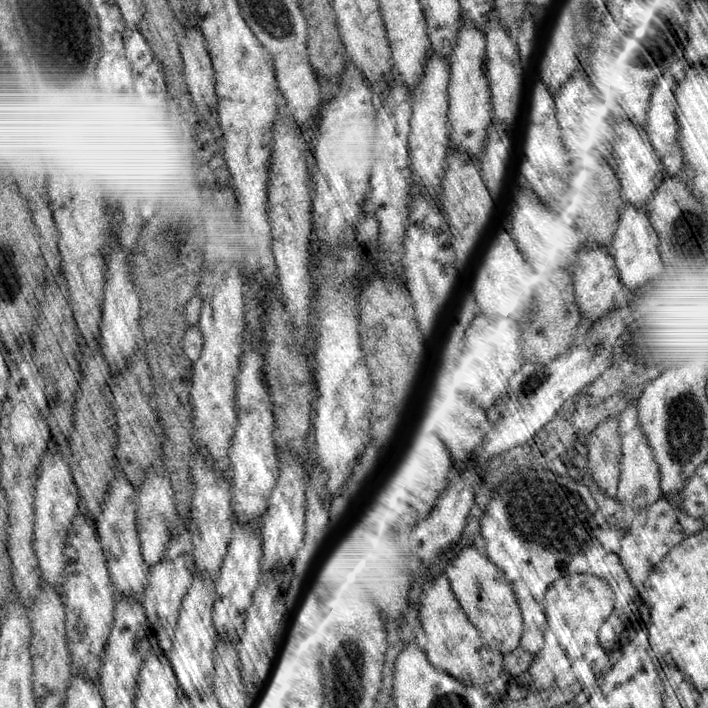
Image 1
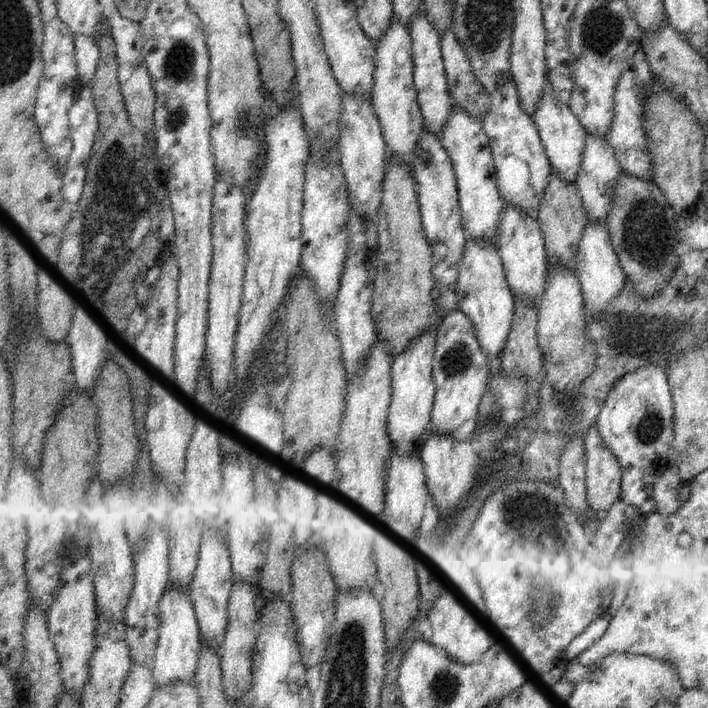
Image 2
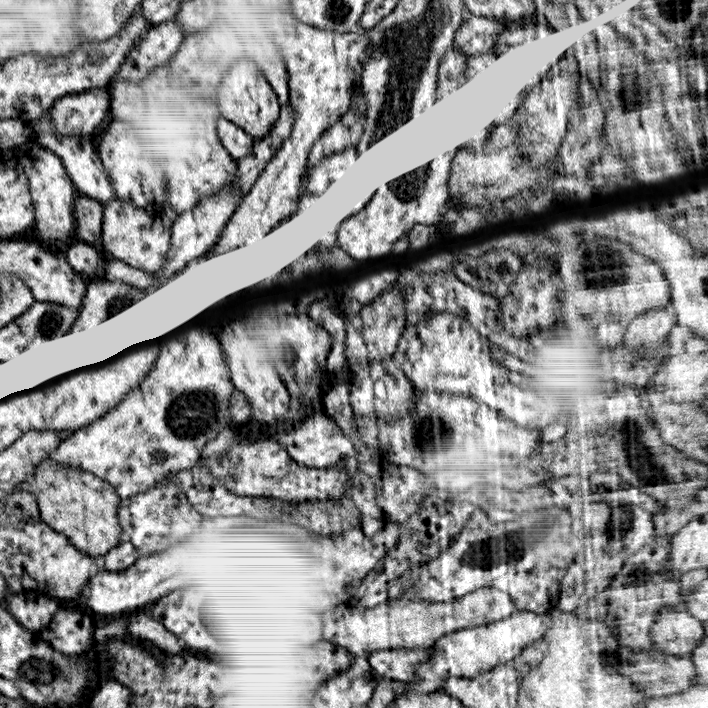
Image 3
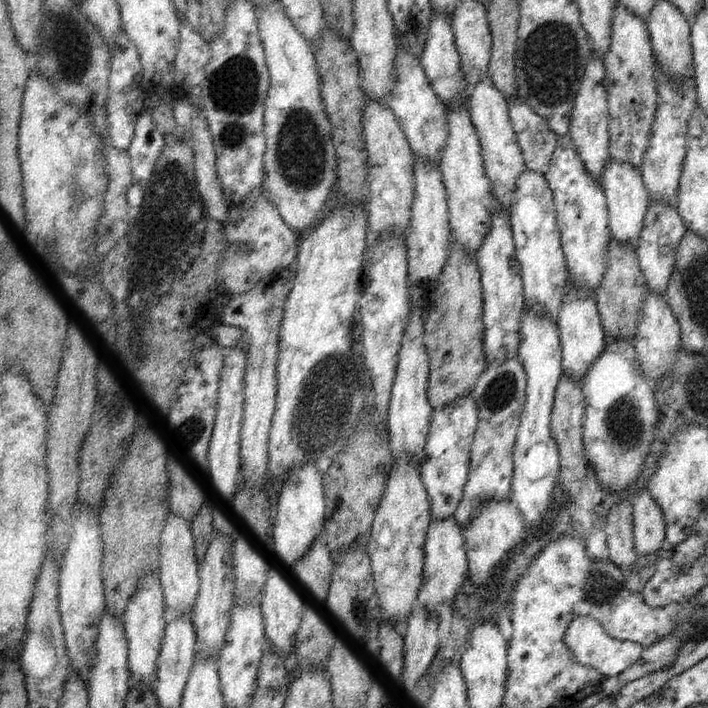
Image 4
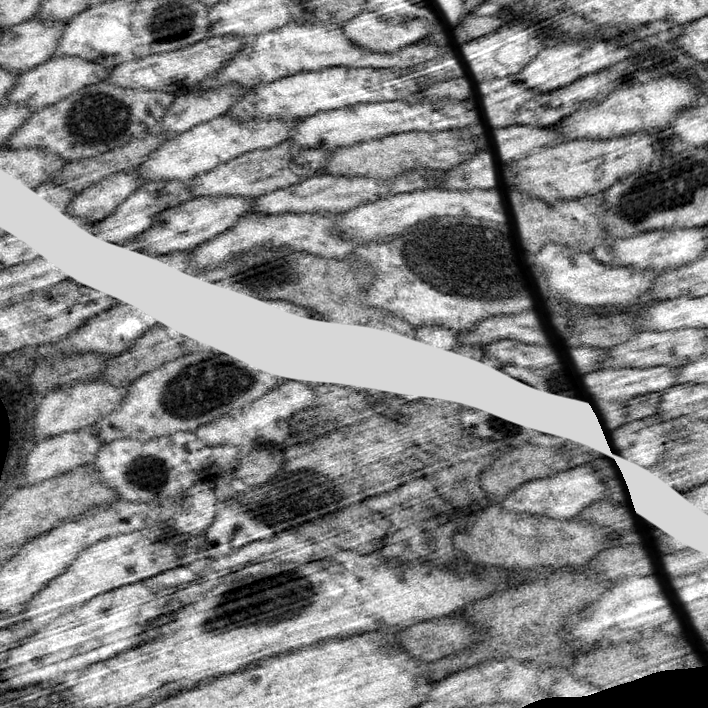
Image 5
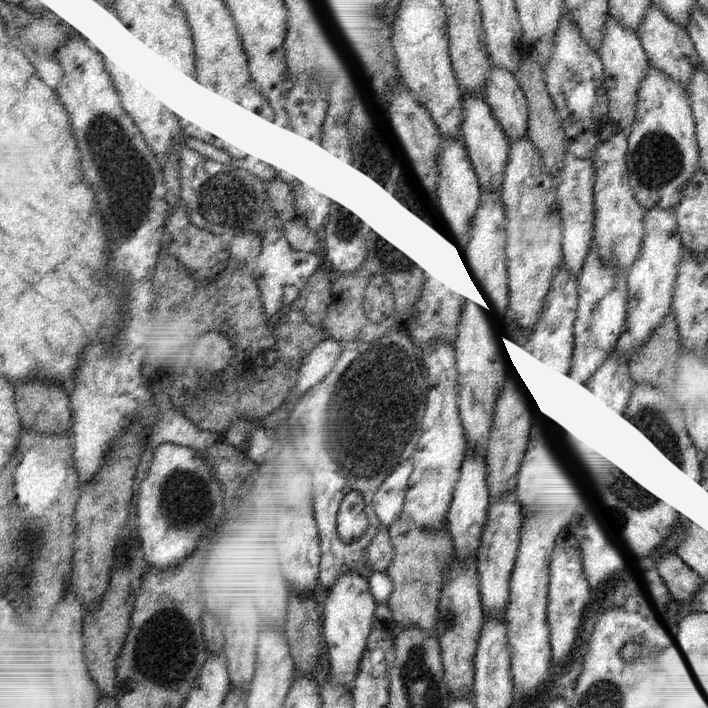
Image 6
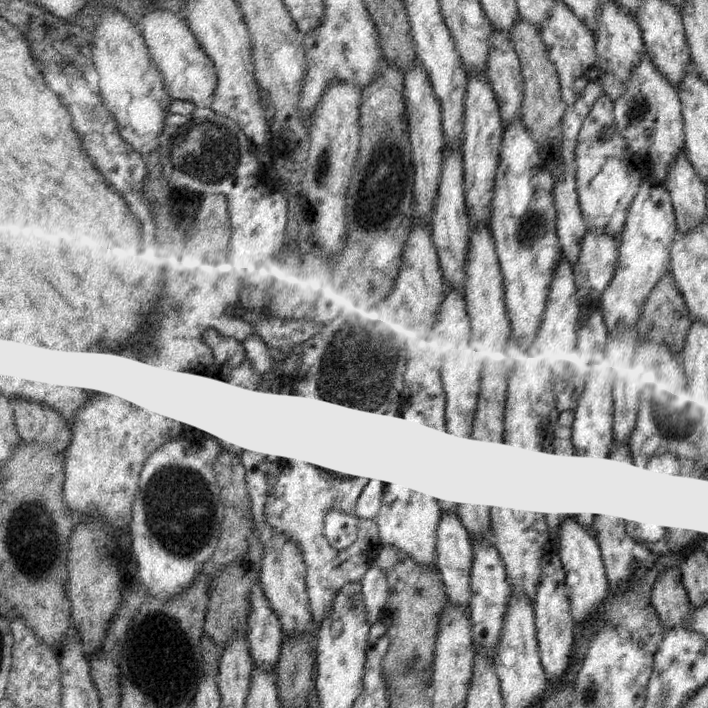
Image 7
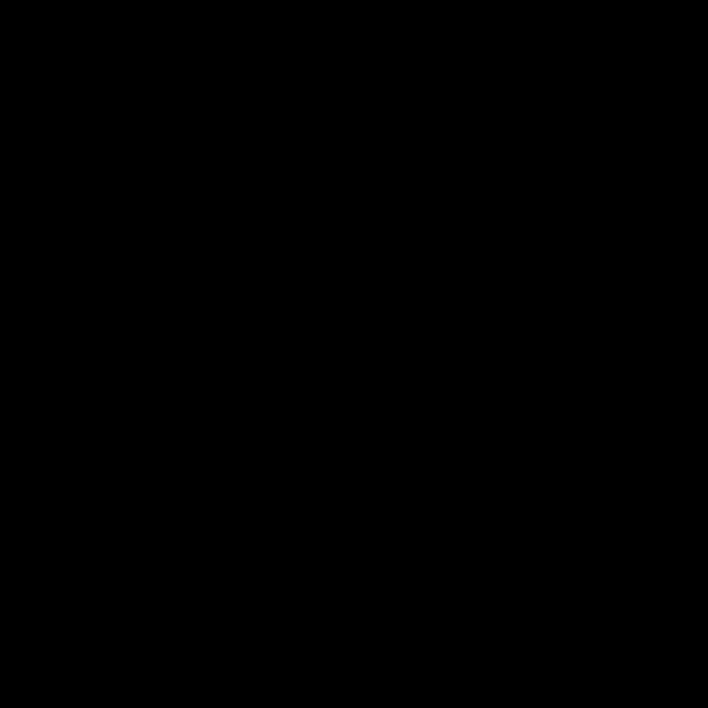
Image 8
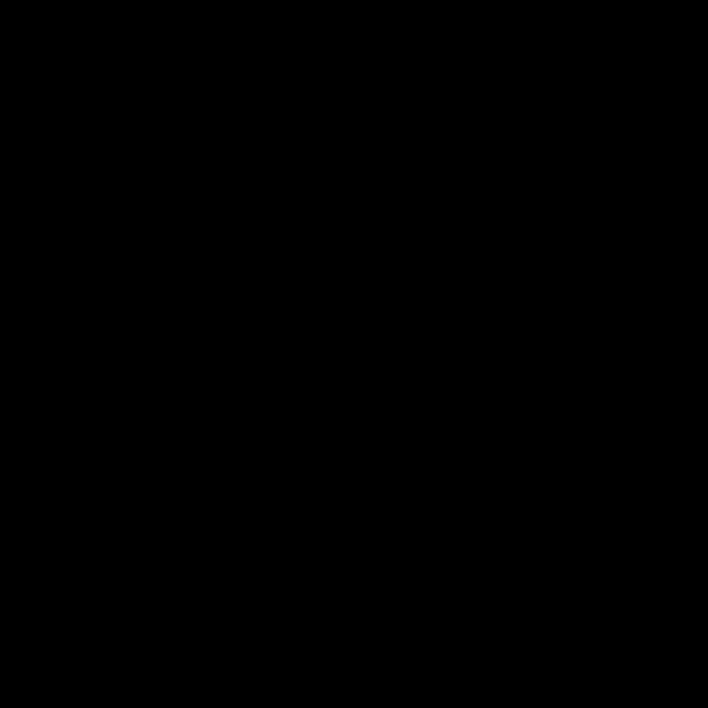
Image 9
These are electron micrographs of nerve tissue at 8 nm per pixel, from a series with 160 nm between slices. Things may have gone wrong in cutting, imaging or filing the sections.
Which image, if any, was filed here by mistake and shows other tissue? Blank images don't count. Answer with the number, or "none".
3

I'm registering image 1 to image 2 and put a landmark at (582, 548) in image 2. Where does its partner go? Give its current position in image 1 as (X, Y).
(626, 554)

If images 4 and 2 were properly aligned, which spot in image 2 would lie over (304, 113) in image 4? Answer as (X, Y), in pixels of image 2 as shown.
(251, 89)

